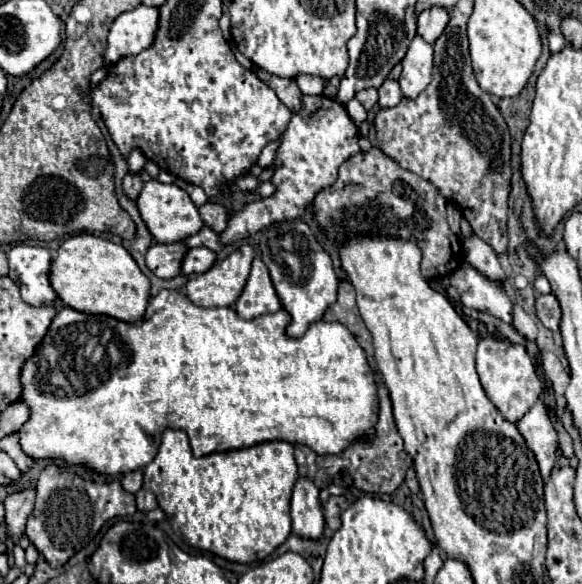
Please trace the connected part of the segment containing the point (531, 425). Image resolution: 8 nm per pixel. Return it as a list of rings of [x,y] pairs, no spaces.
[[[539,398],[531,410],[517,422],[519,432],[523,434],[527,446],[533,450],[541,476],[547,478],[553,464],[555,464],[555,452],[557,452],[557,432],[553,428],[553,422],[549,418],[549,410],[543,404],[543,398]]]

